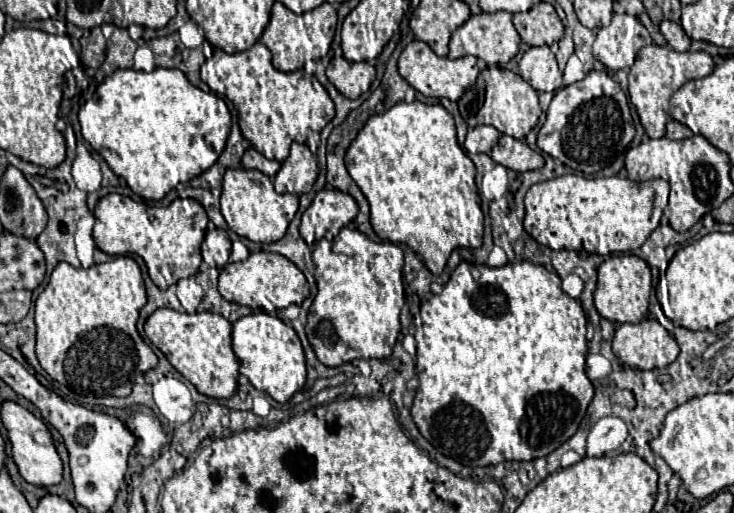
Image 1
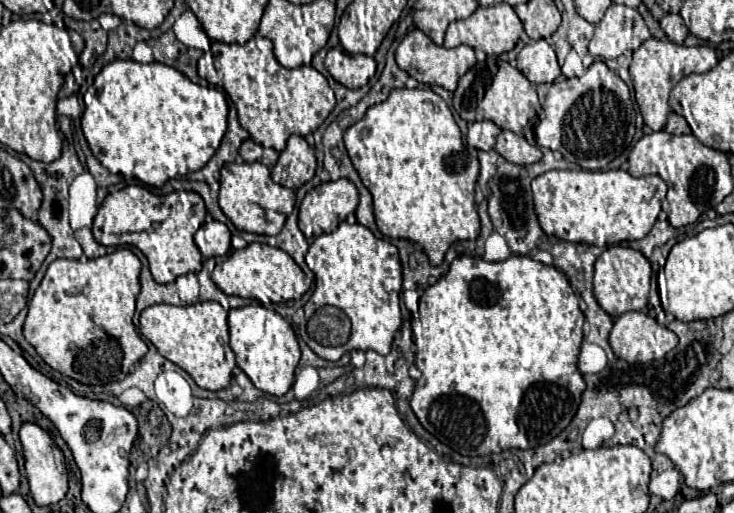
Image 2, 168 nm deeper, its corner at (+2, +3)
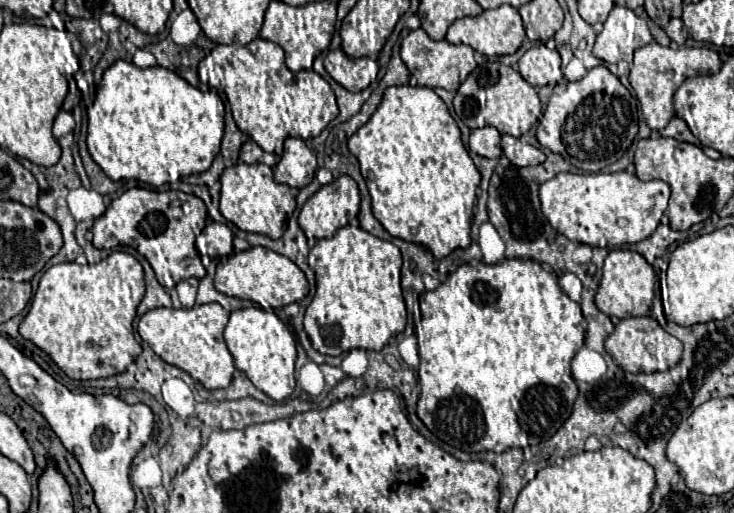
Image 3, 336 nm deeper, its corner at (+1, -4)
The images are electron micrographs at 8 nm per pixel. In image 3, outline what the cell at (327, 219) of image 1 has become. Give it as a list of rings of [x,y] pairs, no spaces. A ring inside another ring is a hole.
[[[342,175],[340,179],[336,179],[330,185],[320,187],[302,207],[298,215],[298,223],[300,229],[306,233],[308,237],[308,245],[312,247],[316,241],[320,239],[328,239],[332,237],[340,227],[344,225],[356,225],[358,219],[358,209],[360,209],[360,193],[358,193],[358,185],[352,177]]]

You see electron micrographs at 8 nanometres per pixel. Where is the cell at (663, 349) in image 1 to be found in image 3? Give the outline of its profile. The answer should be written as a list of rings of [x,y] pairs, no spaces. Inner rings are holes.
[[[644,315],[644,317],[626,317],[622,319],[612,335],[606,339],[606,353],[624,369],[630,373],[654,373],[654,371],[666,371],[674,367],[680,361],[682,355],[682,343],[666,333],[656,319]]]

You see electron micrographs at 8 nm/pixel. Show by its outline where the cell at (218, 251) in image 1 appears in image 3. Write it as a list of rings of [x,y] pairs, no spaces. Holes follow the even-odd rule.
[[[212,221],[196,237],[195,245],[201,256],[224,257],[233,252],[234,235],[226,224]]]

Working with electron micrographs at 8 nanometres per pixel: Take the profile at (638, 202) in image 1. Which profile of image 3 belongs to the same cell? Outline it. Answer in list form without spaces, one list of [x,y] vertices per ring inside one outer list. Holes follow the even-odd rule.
[[[628,171],[620,173],[558,173],[540,185],[542,213],[548,223],[570,241],[590,247],[620,247],[648,239],[668,205],[668,183],[640,181]]]

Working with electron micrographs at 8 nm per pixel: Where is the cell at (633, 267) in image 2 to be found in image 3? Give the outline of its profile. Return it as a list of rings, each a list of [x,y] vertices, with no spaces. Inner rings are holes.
[[[614,249],[604,259],[602,281],[596,291],[596,307],[608,317],[618,317],[618,319],[646,315],[652,305],[654,285],[656,285],[654,269],[640,253],[628,251],[628,249]]]

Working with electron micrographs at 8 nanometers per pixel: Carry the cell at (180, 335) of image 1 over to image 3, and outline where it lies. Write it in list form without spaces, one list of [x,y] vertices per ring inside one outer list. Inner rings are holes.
[[[218,303],[196,305],[192,309],[152,309],[138,321],[138,333],[152,351],[166,363],[180,367],[192,379],[200,381],[206,389],[224,389],[232,381],[234,363],[224,343],[224,327],[228,323],[228,311]]]

